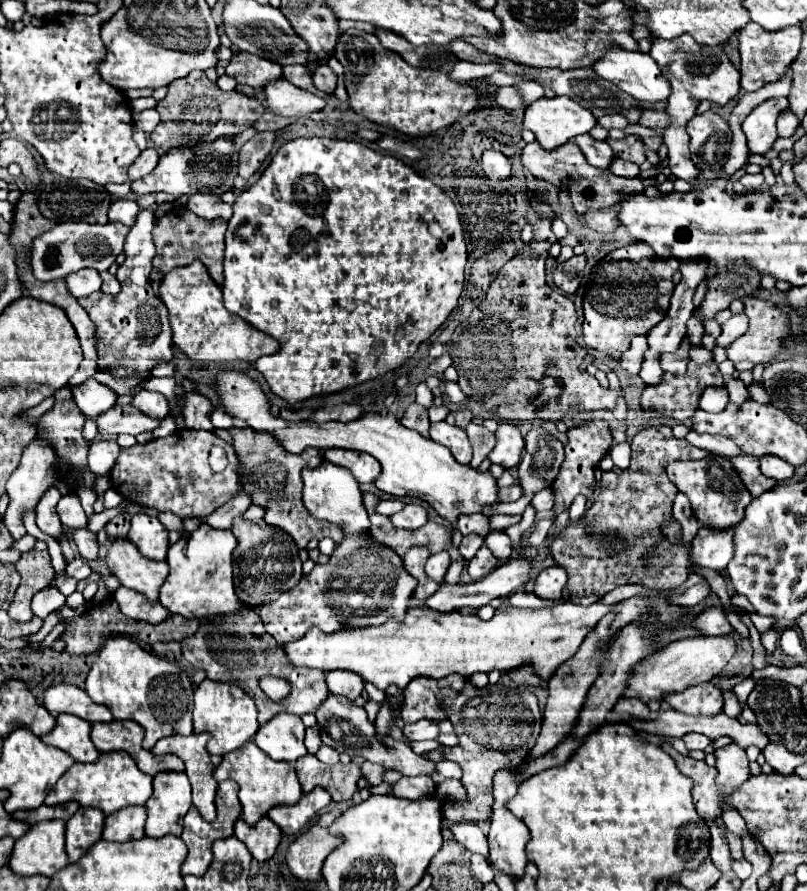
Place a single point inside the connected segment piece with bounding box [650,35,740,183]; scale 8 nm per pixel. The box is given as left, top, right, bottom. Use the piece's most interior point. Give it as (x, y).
(696, 73)

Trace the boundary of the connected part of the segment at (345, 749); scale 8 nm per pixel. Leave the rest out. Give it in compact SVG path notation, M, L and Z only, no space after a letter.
M328 695L328 699L320 705L316 711L318 725L322 729L322 743L338 749L340 753L348 753L350 757L362 757L372 763L380 763L384 769L394 769L402 773L404 777L416 777L416 775L430 775L434 773L434 763L430 759L418 757L412 747L406 741L396 741L392 737L378 739L374 723L368 721L368 715L364 707L358 707L354 701L348 701L344 697Z

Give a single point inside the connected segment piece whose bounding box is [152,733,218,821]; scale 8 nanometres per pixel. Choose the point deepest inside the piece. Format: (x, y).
(192, 750)

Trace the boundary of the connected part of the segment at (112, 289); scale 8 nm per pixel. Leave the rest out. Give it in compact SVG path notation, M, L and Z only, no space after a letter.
M108 271L102 273L102 291L110 293L110 295L120 293L120 281L112 273L108 273Z

